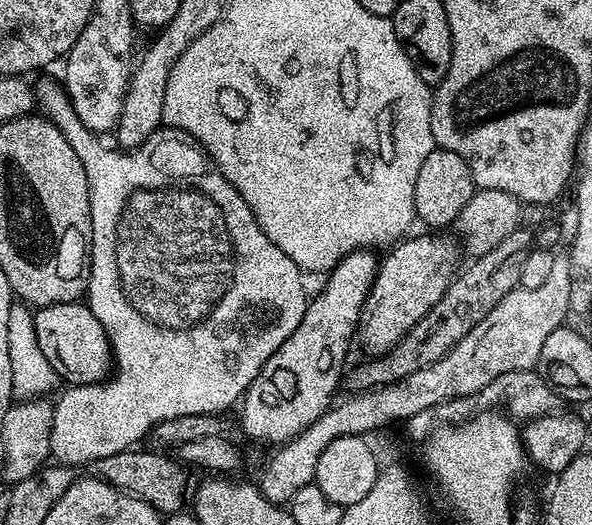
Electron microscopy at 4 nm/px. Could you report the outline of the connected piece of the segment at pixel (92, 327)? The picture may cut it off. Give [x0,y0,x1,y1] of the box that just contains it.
[34,301,112,386]

